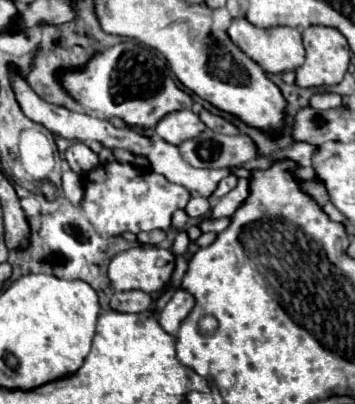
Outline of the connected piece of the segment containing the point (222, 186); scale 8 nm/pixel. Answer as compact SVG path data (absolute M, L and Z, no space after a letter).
M230 174L230 176L226 176L224 180L220 180L220 184L216 186L216 192L210 196L210 200L212 200L212 202L216 202L216 200L220 200L224 194L228 194L228 192L236 186L236 180L238 180L238 178L236 178L236 176L232 176L232 174Z

